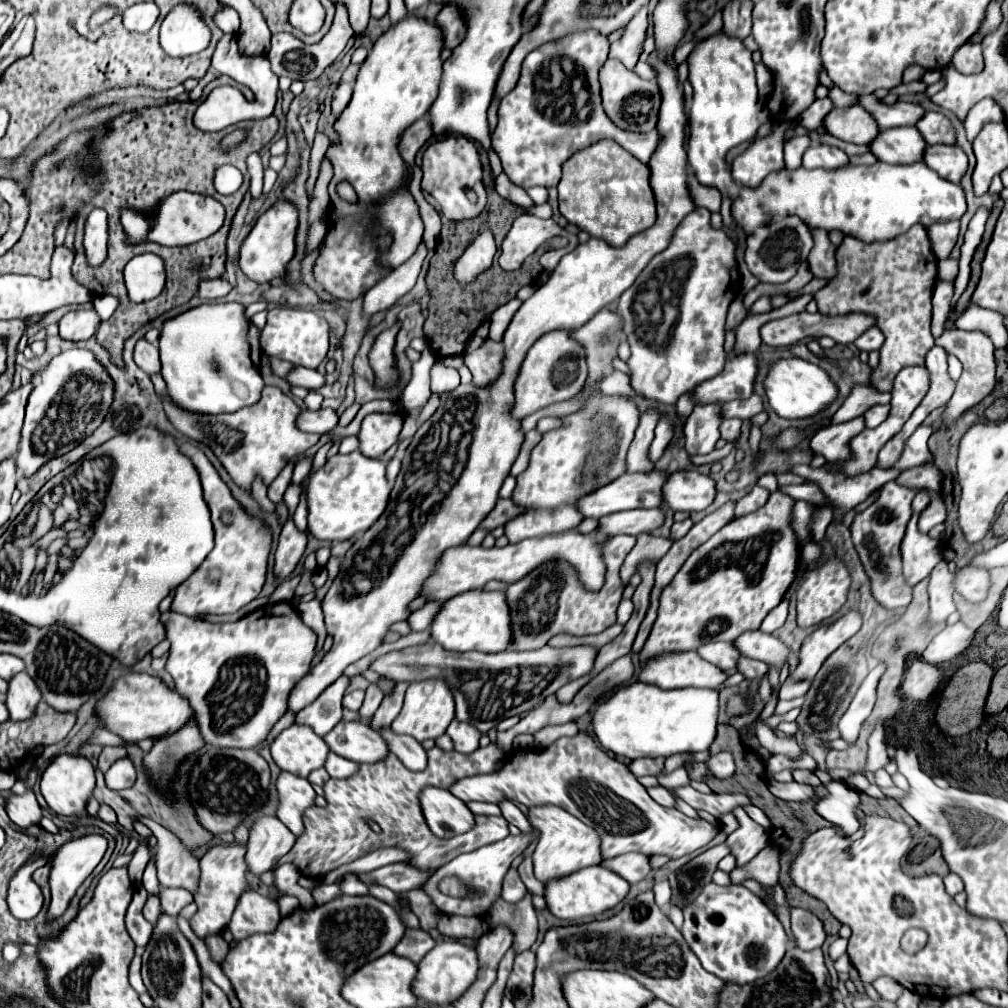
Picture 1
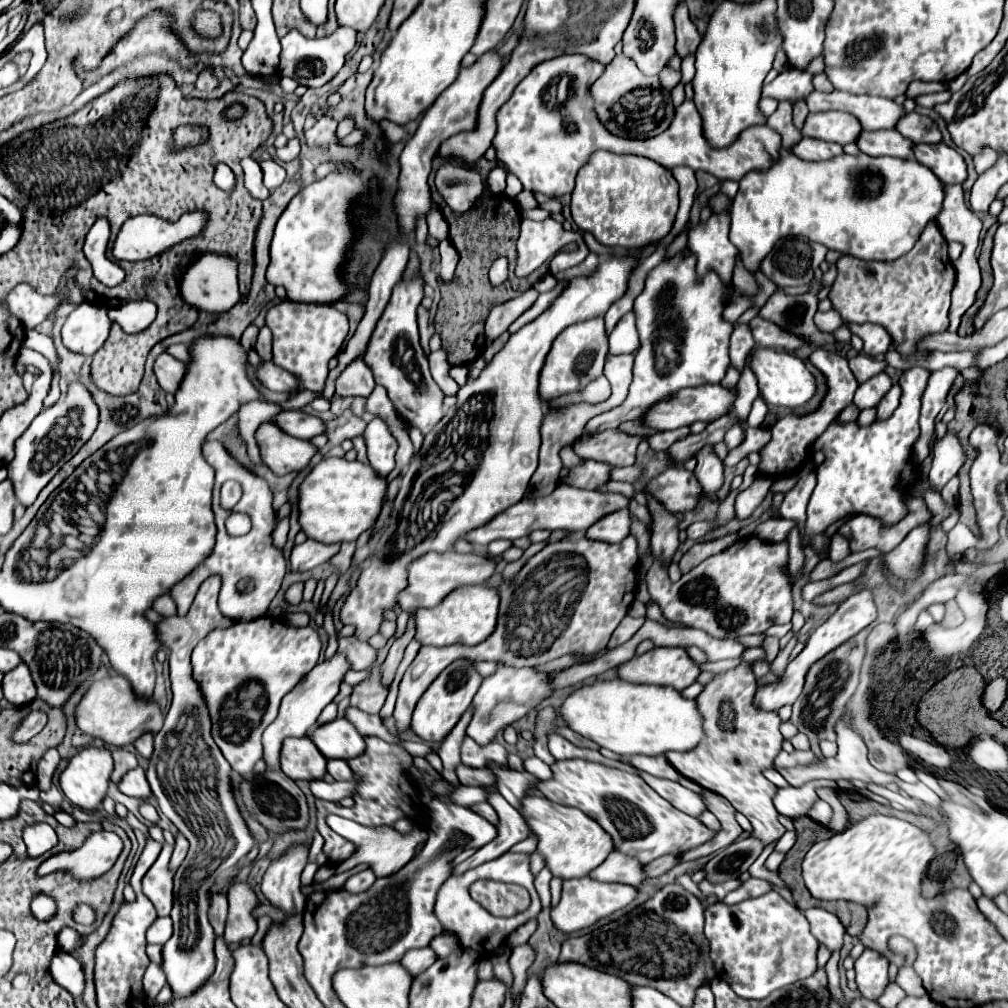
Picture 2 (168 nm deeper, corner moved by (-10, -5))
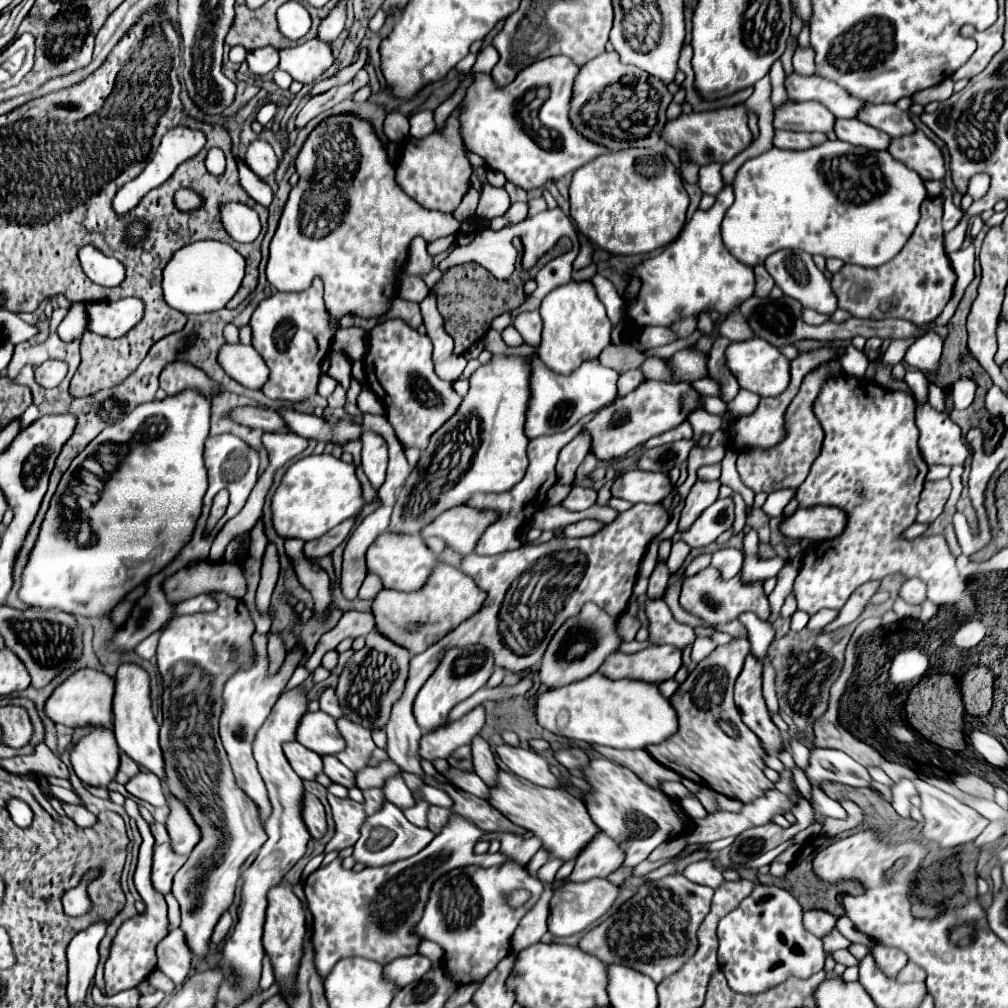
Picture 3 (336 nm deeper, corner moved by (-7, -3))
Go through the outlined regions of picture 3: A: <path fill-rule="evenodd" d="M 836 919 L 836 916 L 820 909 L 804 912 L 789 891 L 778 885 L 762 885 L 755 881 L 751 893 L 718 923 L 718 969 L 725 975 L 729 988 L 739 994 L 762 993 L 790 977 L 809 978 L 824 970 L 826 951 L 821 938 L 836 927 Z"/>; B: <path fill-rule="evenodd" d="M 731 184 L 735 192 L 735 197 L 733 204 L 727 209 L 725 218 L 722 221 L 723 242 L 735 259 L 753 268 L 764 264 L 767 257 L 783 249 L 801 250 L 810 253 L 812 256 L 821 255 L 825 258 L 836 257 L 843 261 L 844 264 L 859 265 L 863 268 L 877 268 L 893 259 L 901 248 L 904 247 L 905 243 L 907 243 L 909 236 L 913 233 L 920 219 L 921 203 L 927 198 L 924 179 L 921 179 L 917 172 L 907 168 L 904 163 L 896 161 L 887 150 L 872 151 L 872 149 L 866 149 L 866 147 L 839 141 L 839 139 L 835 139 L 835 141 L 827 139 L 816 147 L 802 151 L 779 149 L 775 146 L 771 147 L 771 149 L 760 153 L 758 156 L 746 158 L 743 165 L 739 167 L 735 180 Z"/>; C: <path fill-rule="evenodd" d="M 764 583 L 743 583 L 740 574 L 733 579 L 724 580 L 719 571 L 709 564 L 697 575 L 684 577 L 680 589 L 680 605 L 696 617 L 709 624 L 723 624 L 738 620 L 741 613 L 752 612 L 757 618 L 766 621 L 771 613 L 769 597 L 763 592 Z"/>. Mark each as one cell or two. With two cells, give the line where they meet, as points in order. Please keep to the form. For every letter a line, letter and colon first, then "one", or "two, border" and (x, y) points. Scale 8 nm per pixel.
A: two, border (804, 912), (801, 917), (802, 925), (809, 932), (820, 938)
B: one
C: one

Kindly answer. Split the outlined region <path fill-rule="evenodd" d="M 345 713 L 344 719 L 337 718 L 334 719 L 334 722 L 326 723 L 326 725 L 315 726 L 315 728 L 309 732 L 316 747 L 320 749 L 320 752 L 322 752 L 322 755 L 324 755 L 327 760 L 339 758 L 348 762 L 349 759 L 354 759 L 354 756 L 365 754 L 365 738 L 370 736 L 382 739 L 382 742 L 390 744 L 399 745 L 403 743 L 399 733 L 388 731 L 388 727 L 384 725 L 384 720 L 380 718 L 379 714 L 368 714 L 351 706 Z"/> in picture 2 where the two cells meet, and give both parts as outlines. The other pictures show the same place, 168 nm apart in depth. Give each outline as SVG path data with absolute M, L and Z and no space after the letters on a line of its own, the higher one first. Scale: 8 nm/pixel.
M351 706L345 713L345 719L351 721L364 738L371 736L390 744L403 743L399 733L388 731L388 727L384 725L384 720L380 718L379 714L368 714Z
M337 718L326 725L315 726L310 737L327 760L332 758L354 759L365 754L366 740L348 719Z

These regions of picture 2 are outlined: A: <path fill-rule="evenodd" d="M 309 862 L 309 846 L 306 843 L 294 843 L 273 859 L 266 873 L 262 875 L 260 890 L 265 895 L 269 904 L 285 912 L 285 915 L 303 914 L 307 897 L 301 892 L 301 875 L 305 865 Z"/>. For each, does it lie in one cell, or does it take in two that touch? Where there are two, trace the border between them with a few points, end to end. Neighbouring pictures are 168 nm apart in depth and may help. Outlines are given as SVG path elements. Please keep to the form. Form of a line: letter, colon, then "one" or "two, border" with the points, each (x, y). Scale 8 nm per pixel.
A: one

